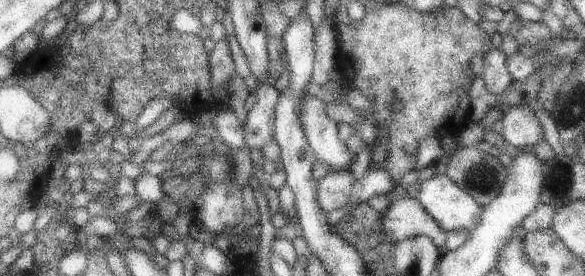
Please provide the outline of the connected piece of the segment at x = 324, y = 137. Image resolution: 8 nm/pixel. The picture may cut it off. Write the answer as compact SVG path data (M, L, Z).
M307 94L301 112L301 124L318 163L337 172L350 170L356 154L351 154L345 141L339 140L339 123L326 112L326 103L323 100Z

